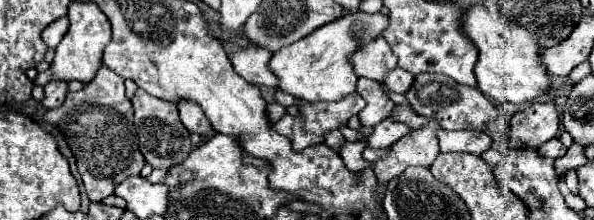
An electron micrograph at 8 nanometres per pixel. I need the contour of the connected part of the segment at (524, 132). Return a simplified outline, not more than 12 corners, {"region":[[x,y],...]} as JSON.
{"region":[[536,101],[512,115],[510,147],[558,137],[552,101]]}

